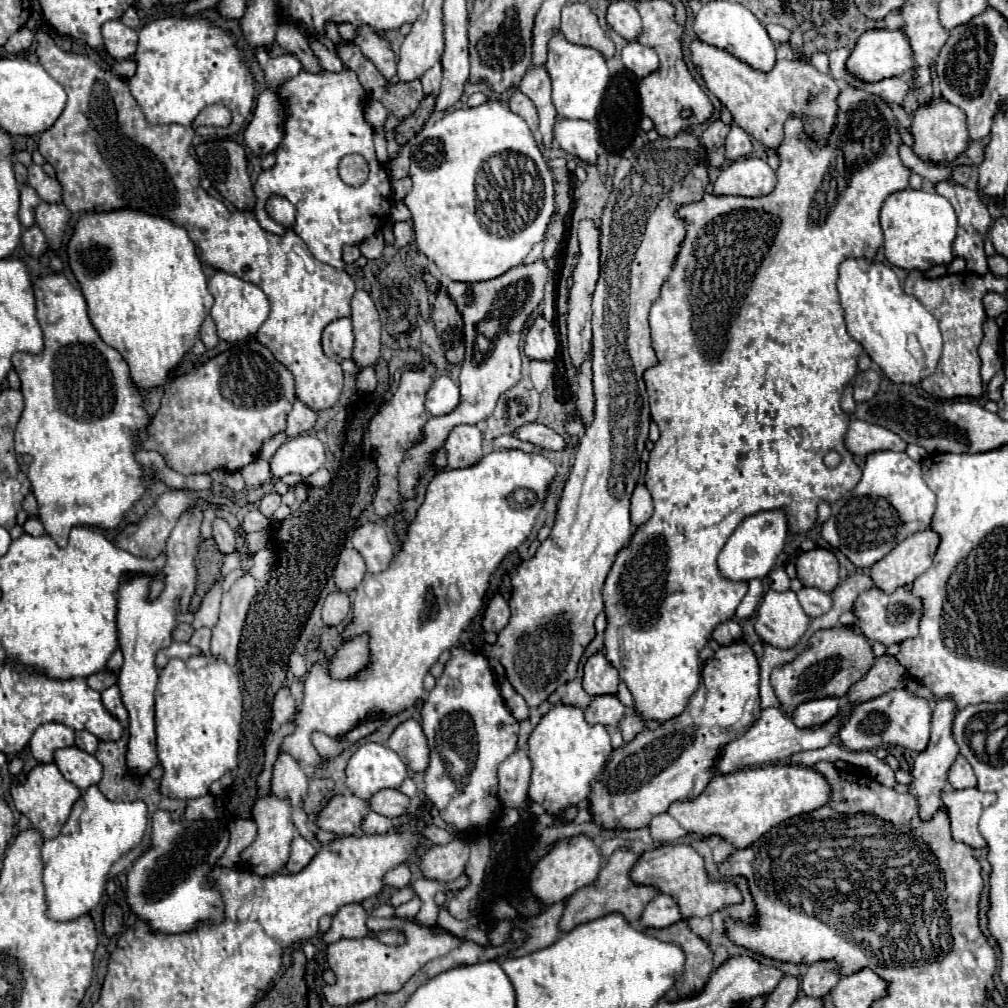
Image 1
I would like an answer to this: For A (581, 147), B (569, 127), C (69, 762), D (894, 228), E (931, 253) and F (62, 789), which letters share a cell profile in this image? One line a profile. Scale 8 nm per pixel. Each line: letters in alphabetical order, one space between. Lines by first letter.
A B
C
D E
F

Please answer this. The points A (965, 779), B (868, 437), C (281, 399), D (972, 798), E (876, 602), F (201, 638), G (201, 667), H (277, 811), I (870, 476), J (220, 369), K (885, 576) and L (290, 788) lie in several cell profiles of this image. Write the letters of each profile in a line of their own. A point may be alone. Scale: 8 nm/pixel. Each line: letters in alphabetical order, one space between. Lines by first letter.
A
B
C J
D
E
F
G
H
I
K
L

